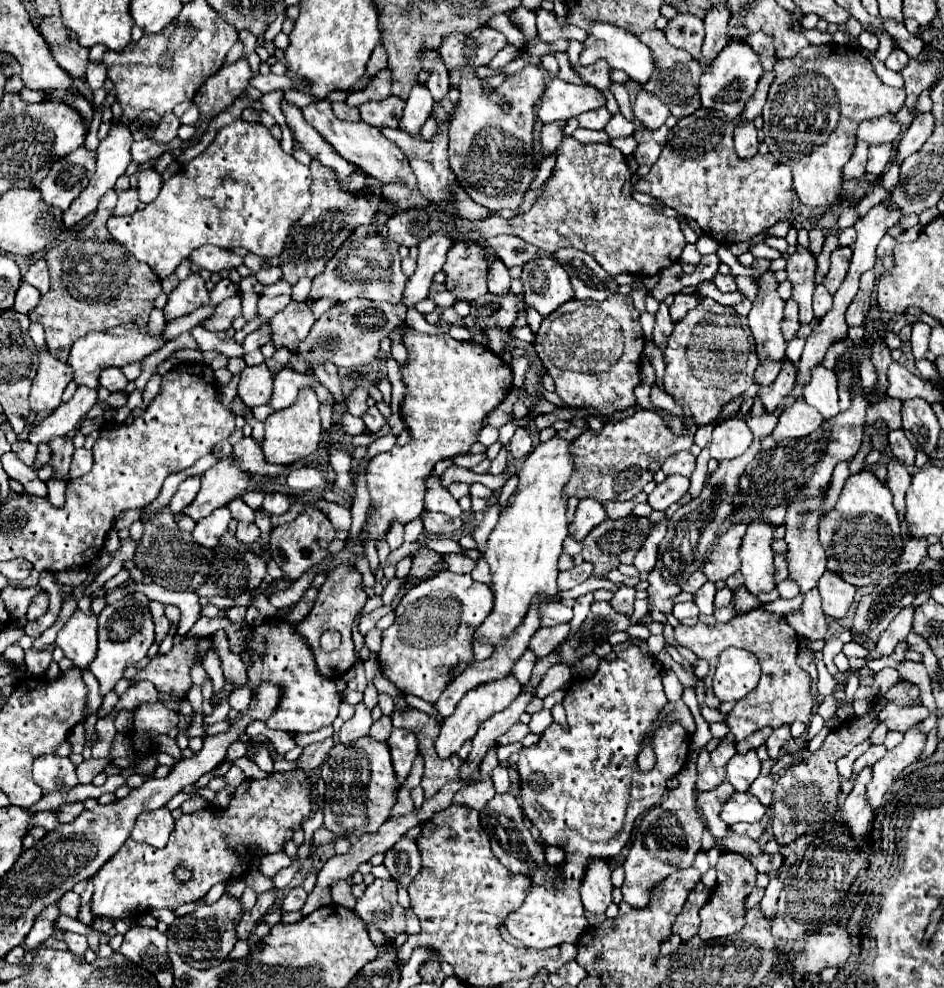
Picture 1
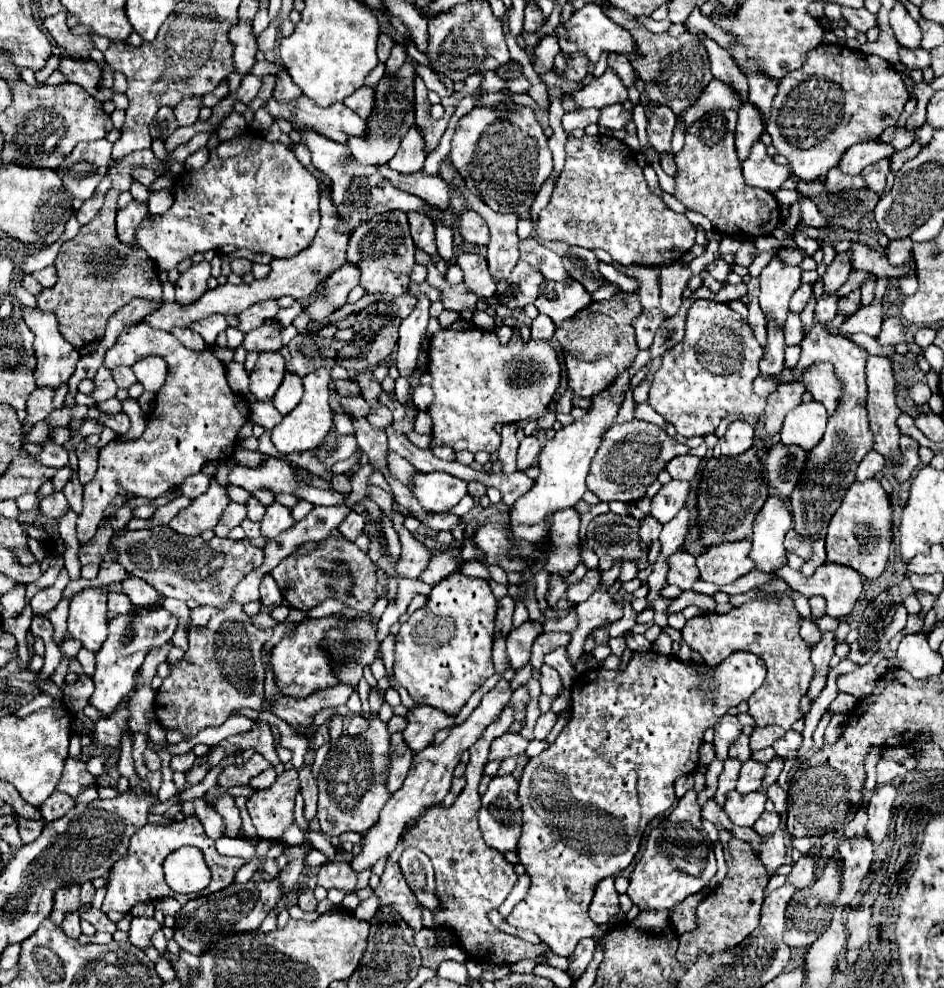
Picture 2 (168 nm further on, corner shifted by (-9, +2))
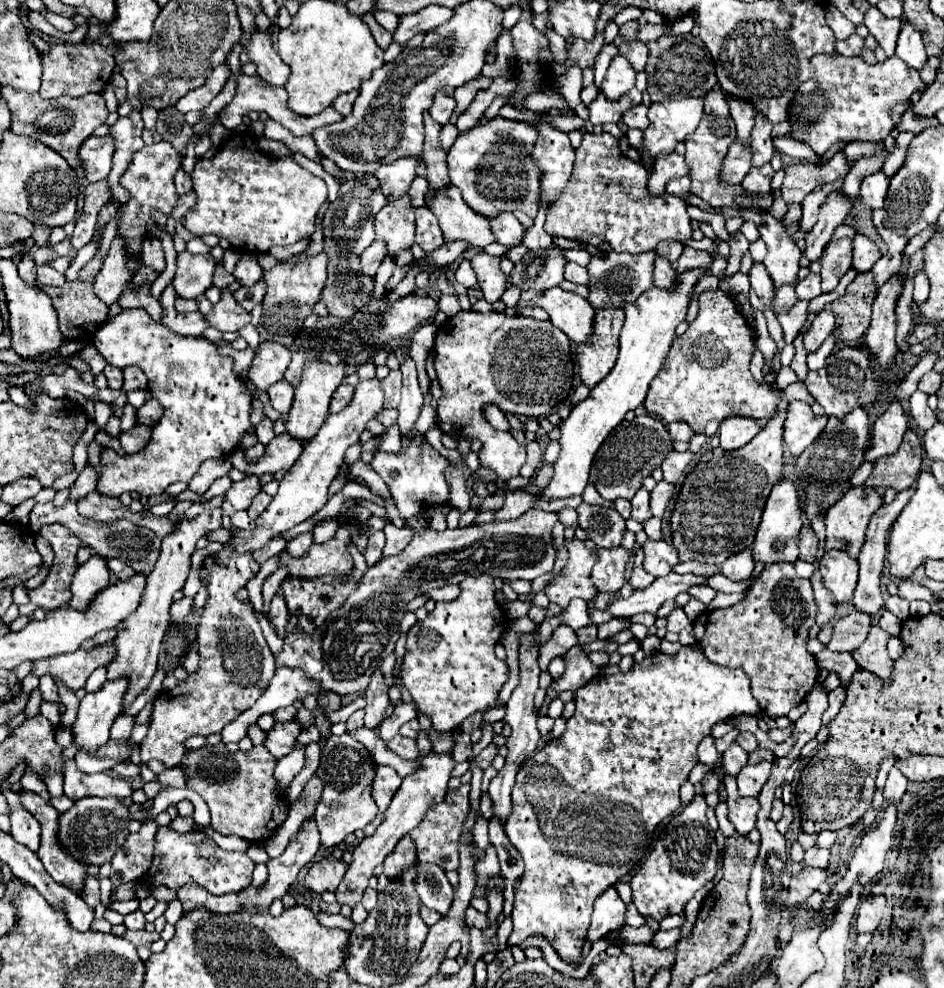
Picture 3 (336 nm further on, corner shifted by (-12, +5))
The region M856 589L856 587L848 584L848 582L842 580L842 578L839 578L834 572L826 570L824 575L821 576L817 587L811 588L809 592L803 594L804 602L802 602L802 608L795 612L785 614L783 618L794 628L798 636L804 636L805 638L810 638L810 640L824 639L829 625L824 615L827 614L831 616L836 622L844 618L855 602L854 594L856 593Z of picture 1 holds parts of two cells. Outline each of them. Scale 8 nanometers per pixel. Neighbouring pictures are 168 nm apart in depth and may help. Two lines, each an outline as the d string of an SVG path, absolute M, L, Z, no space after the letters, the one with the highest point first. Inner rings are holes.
M826 570L817 585L823 613L834 618L836 622L844 618L855 602L856 589L834 572Z
M817 587L811 588L803 596L802 608L785 614L783 618L794 628L798 636L804 636L810 640L824 639L829 624L822 611L821 596Z

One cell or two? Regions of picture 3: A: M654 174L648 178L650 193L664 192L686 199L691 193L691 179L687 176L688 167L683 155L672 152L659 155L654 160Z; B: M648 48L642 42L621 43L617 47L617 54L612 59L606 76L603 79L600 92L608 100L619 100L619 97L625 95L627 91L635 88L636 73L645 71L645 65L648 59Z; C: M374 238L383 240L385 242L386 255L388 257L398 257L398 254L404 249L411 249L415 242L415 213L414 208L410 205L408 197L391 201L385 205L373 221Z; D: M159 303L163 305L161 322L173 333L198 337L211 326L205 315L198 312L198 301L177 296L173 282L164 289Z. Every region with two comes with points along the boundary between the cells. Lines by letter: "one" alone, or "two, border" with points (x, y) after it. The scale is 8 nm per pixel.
A: two, border (686, 175), (672, 178), (665, 185), (666, 191)
B: two, border (617, 54), (624, 57), (635, 73)
C: one
D: two, border (176, 295), (174, 297), (174, 308), (178, 312), (197, 312)

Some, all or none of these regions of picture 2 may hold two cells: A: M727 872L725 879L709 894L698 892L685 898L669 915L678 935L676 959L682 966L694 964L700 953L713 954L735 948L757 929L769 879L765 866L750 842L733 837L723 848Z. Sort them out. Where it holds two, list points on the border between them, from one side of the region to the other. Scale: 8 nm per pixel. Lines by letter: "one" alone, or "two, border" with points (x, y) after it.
A: two, border (706, 894), (696, 905), (694, 926), (678, 935)

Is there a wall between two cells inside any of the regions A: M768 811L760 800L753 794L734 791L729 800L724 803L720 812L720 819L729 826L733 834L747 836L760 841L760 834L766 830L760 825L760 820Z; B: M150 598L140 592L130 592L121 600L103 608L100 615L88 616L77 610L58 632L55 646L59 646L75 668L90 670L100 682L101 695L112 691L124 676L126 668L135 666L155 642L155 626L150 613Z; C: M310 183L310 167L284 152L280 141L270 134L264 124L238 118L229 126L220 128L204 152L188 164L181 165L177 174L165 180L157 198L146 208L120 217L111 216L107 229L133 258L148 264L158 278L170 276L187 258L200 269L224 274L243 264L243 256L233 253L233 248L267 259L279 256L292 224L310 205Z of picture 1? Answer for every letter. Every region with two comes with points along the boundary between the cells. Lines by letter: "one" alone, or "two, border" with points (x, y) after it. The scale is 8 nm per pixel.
A: two, border (759, 823), (737, 822), (729, 826)
B: two, border (97, 615), (97, 649), (87, 668)
C: two, border (231, 251), (218, 245), (204, 244), (195, 249), (189, 257)

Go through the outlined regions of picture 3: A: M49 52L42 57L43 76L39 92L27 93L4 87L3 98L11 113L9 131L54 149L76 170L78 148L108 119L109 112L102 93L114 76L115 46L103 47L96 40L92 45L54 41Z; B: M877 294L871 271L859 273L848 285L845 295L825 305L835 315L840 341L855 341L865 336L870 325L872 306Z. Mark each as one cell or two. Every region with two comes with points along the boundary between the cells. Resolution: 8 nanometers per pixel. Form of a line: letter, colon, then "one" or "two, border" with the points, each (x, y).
A: two, border (39, 92), (45, 98), (63, 95), (81, 96), (88, 92), (99, 92), (101, 94)
B: one

